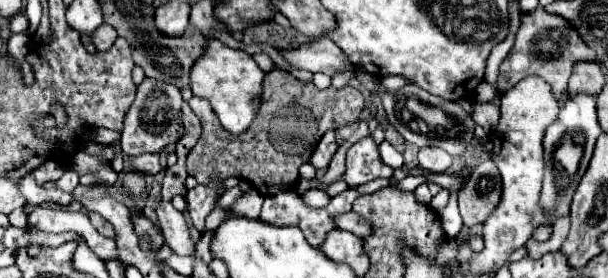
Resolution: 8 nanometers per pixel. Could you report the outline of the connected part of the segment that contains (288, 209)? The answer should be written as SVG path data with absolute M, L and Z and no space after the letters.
M376 179L376 181L366 183L364 187L358 187L356 191L346 189L344 193L340 193L338 197L334 197L334 199L330 201L330 205L326 205L326 207L322 207L322 209L314 209L314 207L304 205L296 191L282 191L282 193L278 193L278 195L274 195L274 197L266 197L266 199L264 199L262 213L260 213L260 221L272 223L274 227L290 227L290 225L294 225L294 227L298 227L298 229L304 233L304 237L308 239L308 243L310 243L312 247L322 247L326 235L328 235L332 229L336 229L336 221L334 221L334 219L336 219L340 213L348 213L348 211L352 209L352 203L354 203L360 195L380 191L382 187L388 187L390 183L392 183L390 179Z

